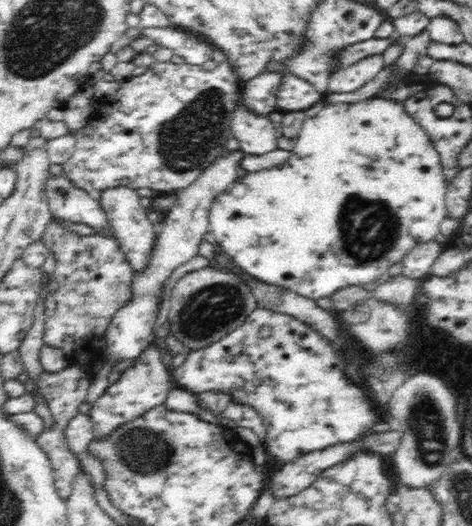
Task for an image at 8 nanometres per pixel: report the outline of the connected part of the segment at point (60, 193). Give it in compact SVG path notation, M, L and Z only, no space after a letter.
M63 172L59 176L48 173L44 194L49 201L51 213L55 219L88 225L95 231L113 237L104 209L98 200L83 189L78 189Z

